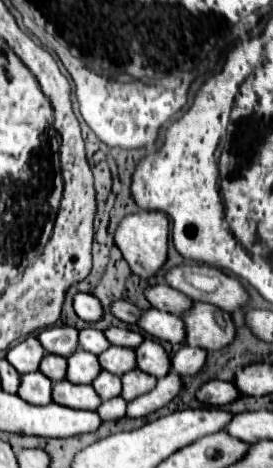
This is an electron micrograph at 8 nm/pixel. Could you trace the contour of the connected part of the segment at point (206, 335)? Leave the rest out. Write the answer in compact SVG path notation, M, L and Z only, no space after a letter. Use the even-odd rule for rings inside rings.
M193 301L187 311L181 315L185 323L187 343L203 349L223 349L231 343L235 335L235 327L231 315L215 305Z

